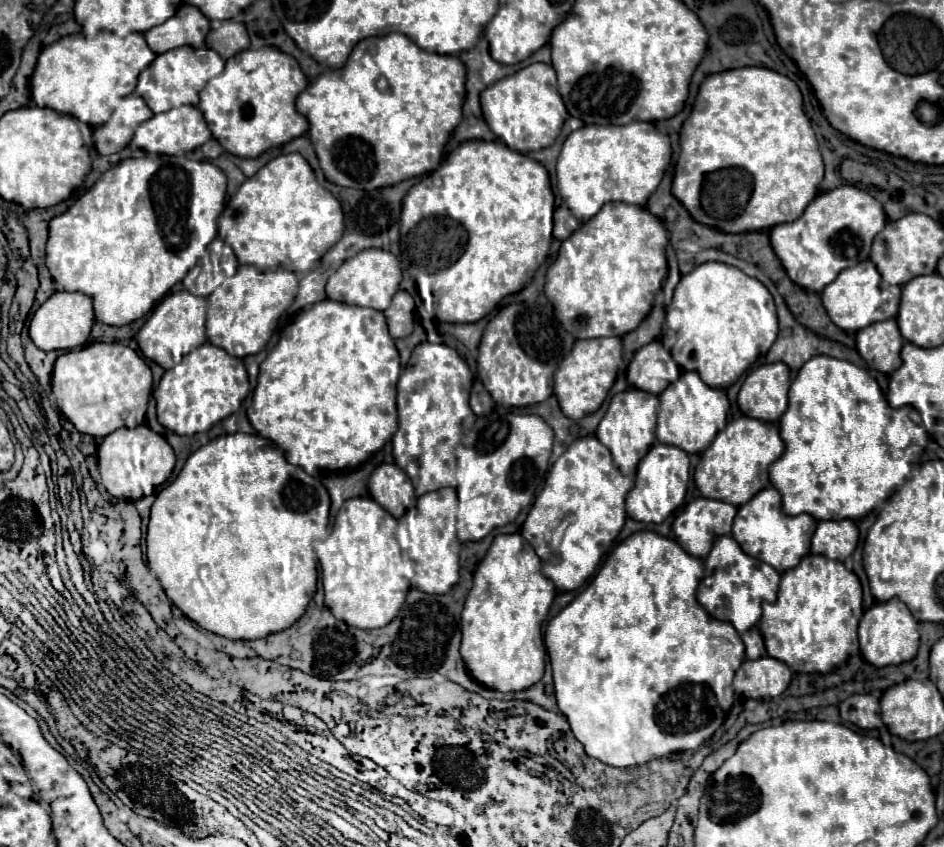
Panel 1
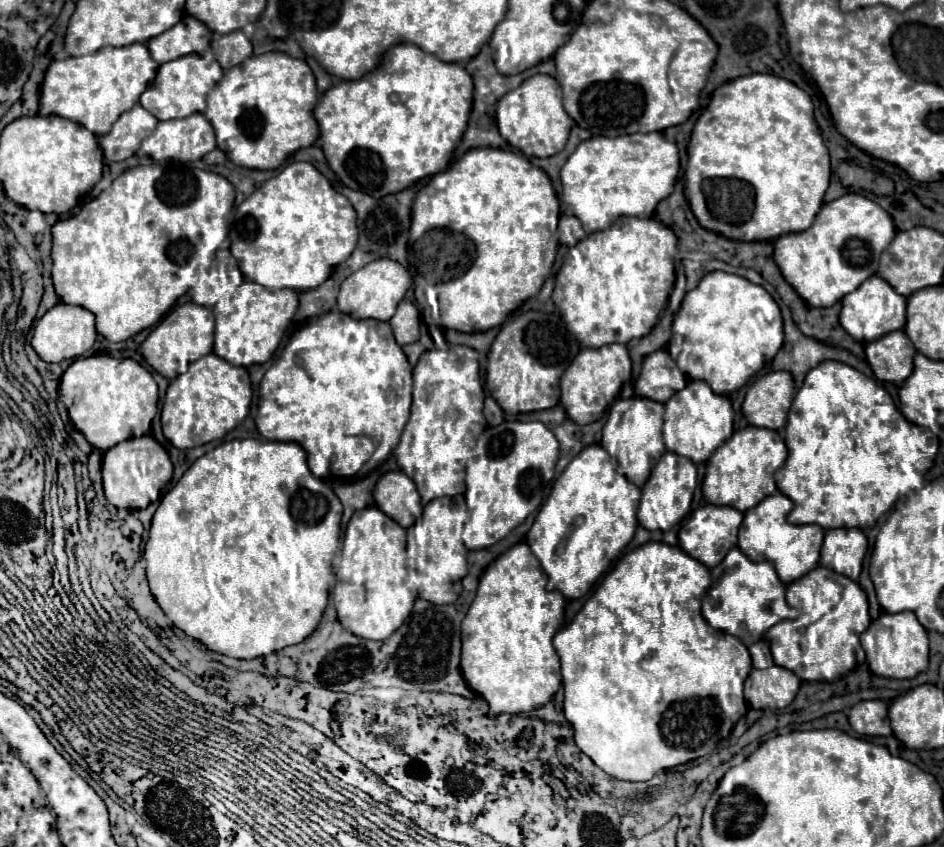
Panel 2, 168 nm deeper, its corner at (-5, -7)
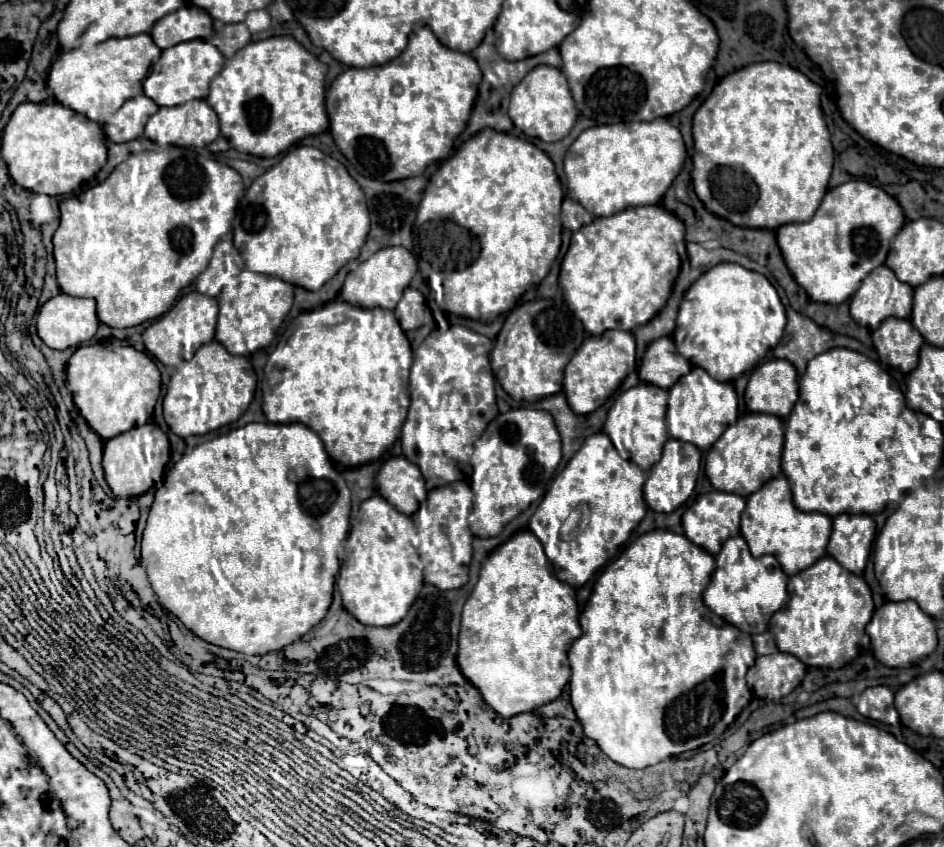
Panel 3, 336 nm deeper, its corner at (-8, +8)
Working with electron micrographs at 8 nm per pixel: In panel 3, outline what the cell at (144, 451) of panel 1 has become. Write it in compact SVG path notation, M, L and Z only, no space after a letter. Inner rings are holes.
M154 423L134 427L128 433L120 433L104 443L102 457L104 475L116 497L138 497L153 487L158 489L164 479L164 469L169 461L168 437Z

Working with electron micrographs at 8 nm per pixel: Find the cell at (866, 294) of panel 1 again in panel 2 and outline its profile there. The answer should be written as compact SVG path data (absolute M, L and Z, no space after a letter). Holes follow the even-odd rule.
M877 274L871 276L869 280L865 280L855 292L845 296L841 300L841 304L843 304L843 308L839 314L839 322L857 342L873 342L873 340L881 338L883 334L893 332L893 330L901 330L905 326L907 298L893 292L893 288Z

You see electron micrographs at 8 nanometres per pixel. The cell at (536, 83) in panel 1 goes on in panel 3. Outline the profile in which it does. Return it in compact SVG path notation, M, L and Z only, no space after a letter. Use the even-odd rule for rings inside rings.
M538 65L512 89L508 115L514 127L520 129L524 135L552 143L552 141L560 141L570 133L578 117L578 109L570 95L564 73L550 65Z

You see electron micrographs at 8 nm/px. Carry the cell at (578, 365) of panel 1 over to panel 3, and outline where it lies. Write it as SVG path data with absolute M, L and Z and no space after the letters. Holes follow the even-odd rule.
M612 329L608 333L602 333L600 337L586 337L584 345L580 345L580 349L564 369L564 393L572 411L586 415L598 409L620 387L622 379L630 373L632 363L636 363L634 359L636 341L628 331Z

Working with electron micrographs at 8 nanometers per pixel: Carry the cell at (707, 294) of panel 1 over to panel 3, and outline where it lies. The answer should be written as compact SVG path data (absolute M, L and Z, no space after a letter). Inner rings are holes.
M718 263L702 273L684 295L676 318L673 340L678 353L682 353L690 365L706 369L712 377L716 377L716 381L734 381L736 377L758 365L758 361L778 345L784 327L786 309L778 297L778 291L764 275L744 269L738 263Z

